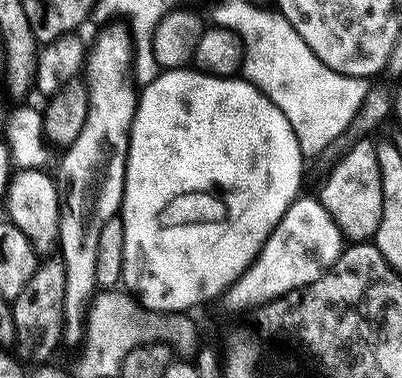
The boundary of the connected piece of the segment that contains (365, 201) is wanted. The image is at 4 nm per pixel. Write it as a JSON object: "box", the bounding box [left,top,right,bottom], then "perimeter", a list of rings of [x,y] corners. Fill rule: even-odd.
{"box":[318,139,382,242],"perimeter":[[[371,139],[357,140],[349,148],[352,149],[329,170],[318,199],[349,241],[368,242],[375,237],[382,222],[382,174],[376,157],[376,145]]]}

